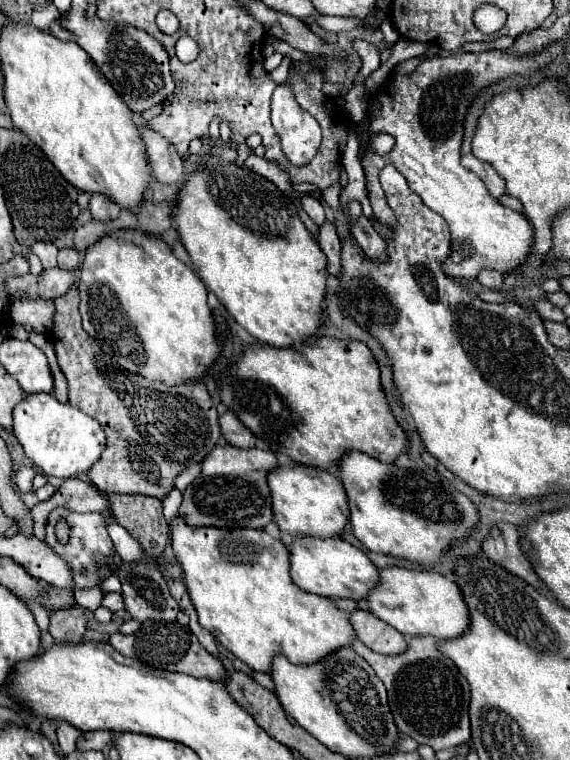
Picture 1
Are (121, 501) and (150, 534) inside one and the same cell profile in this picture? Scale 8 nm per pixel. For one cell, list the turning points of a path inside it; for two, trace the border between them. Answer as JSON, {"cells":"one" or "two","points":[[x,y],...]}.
{"cells":"one","points":[[138,515]]}

